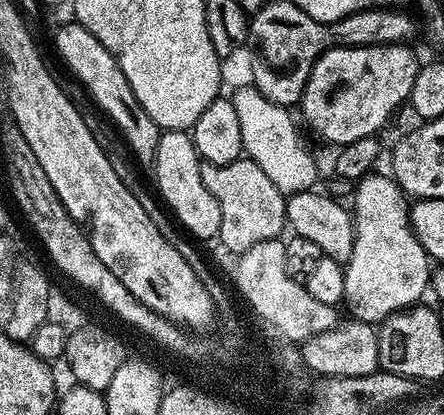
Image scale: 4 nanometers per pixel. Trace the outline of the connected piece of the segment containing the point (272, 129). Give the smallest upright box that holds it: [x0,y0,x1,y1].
[230,83,318,197]

